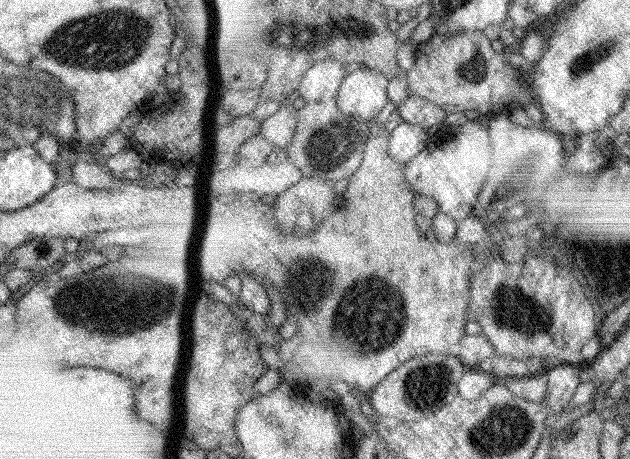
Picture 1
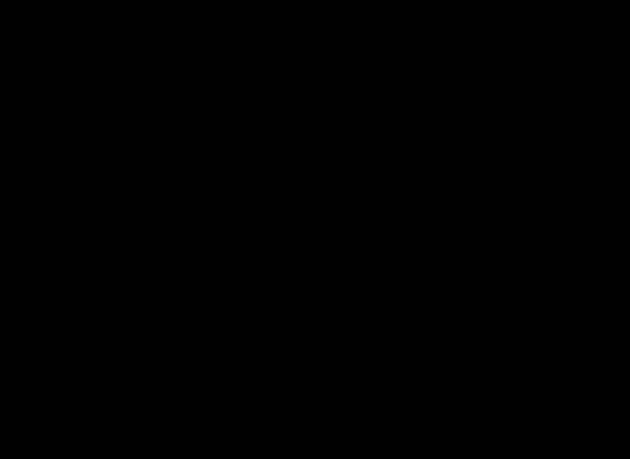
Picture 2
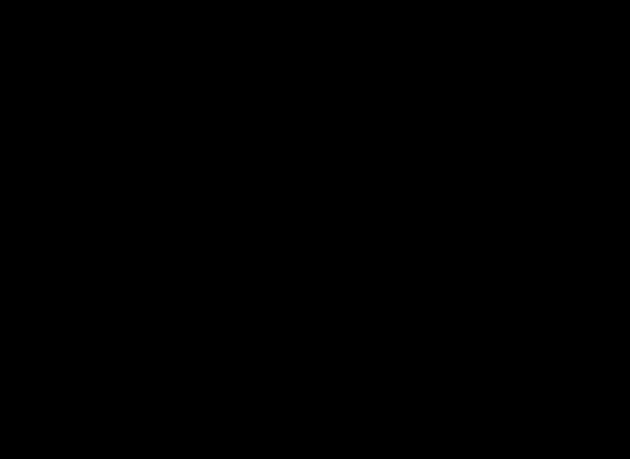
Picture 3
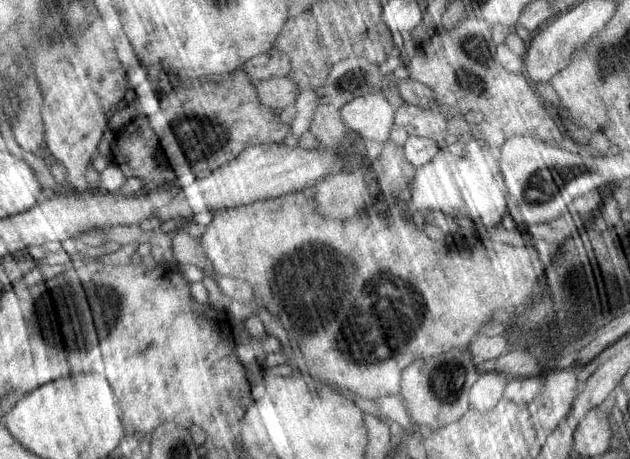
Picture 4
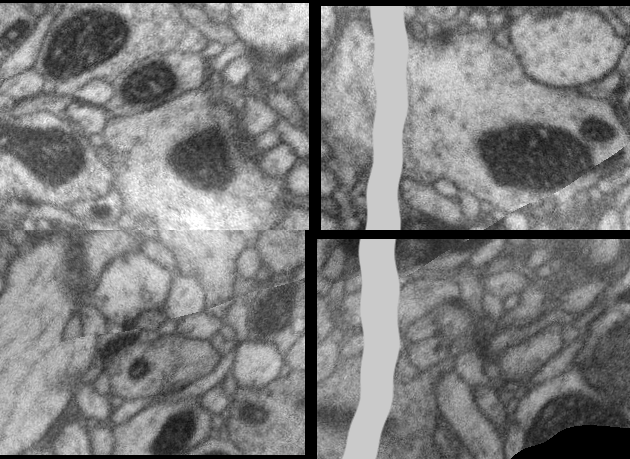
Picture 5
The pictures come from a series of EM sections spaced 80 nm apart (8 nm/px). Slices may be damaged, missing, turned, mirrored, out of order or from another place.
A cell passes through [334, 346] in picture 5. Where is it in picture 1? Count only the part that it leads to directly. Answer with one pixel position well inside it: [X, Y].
[320, 82]

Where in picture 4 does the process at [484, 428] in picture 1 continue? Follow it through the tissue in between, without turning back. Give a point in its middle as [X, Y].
[479, 449]

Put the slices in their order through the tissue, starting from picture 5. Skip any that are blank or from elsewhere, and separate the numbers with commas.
5, 1, 4

